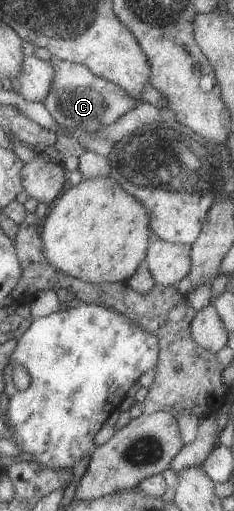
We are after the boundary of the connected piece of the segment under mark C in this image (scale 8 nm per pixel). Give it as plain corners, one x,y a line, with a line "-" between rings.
54,55
48,63
54,65
54,81
42,103
46,114
50,114
59,126
84,129
94,133
118,121
124,113
128,113
138,104
136,99
132,99
124,89
120,89
112,81
94,75
86,65
62,61

